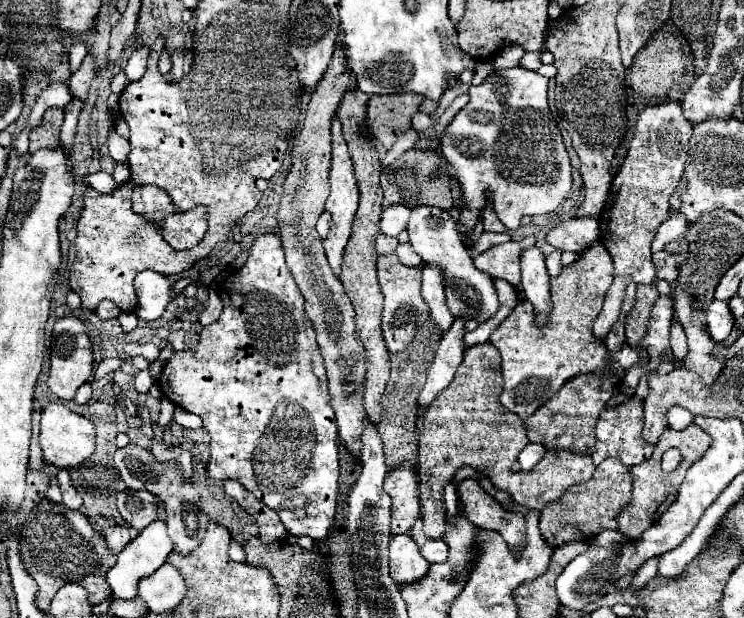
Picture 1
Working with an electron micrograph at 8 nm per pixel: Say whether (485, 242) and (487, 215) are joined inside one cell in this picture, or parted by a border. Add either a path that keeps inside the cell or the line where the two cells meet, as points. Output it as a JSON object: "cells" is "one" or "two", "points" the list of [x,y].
{"cells":"two","points":[[483,231],[492,231],[499,233],[508,231]]}

